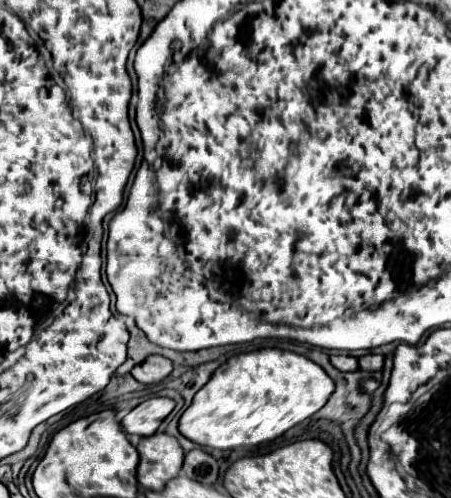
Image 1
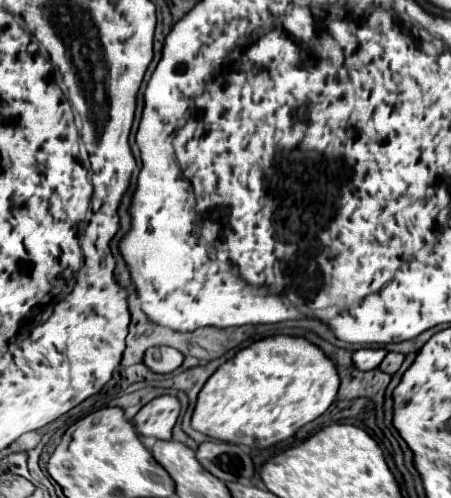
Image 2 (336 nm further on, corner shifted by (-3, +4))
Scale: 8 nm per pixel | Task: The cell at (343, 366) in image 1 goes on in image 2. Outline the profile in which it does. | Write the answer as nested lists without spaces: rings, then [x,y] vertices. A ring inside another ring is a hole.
[[[361,348],[357,352],[353,352],[353,364],[359,368],[359,370],[373,370],[377,368],[383,358],[387,356],[387,350],[385,348]]]

